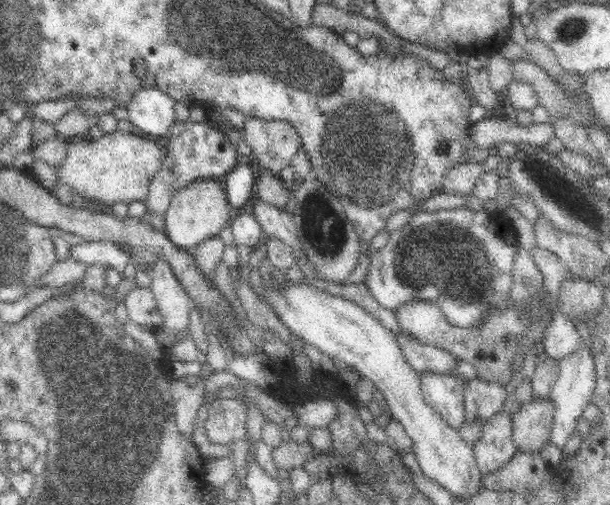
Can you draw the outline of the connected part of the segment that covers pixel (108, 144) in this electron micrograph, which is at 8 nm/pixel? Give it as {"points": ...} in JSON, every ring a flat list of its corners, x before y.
{"points":[[117,130,113,134,103,133,97,139,83,140,74,136,67,139,67,153,61,165,55,170,55,181,69,187,71,194,87,201,97,201,112,207,115,203,142,201,148,193,149,181,161,167,163,151,151,139,137,137,134,133,123,133]]}

